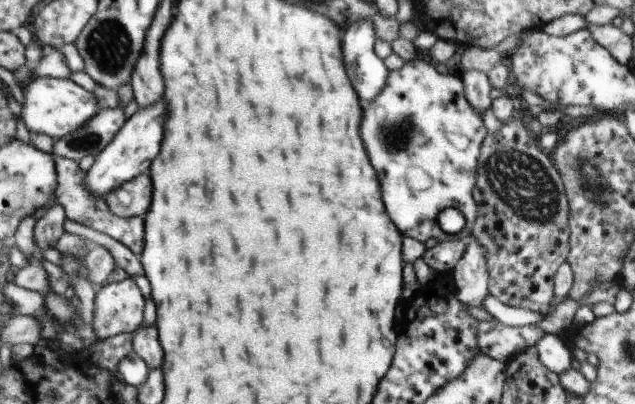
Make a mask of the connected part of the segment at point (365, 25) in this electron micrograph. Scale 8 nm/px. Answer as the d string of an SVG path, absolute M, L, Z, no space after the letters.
M358 20L343 30L343 60L360 99L372 101L385 87L389 70L376 53L376 33L370 20Z

